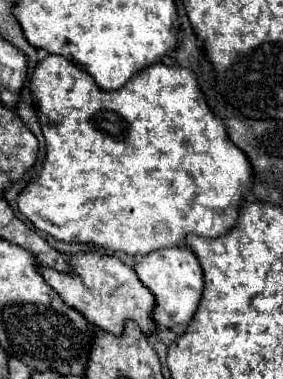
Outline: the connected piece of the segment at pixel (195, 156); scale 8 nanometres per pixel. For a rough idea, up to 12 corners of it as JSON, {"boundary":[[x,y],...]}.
{"boundary":[[189,69],[29,89],[17,207],[143,257],[235,225],[253,179]]}

